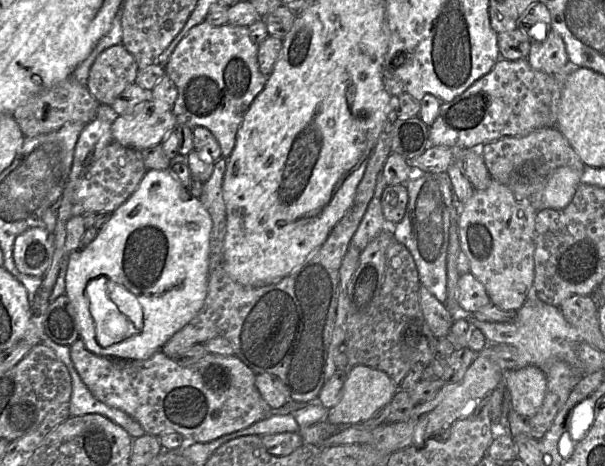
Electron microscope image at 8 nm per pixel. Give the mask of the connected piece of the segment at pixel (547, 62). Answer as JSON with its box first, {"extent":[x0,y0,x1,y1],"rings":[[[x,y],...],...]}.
{"extent":[527,30,569,75],"rings":[[[554,30],[548,33],[544,41],[531,40],[527,60],[535,70],[551,75],[560,72],[569,61],[565,43]]]}

